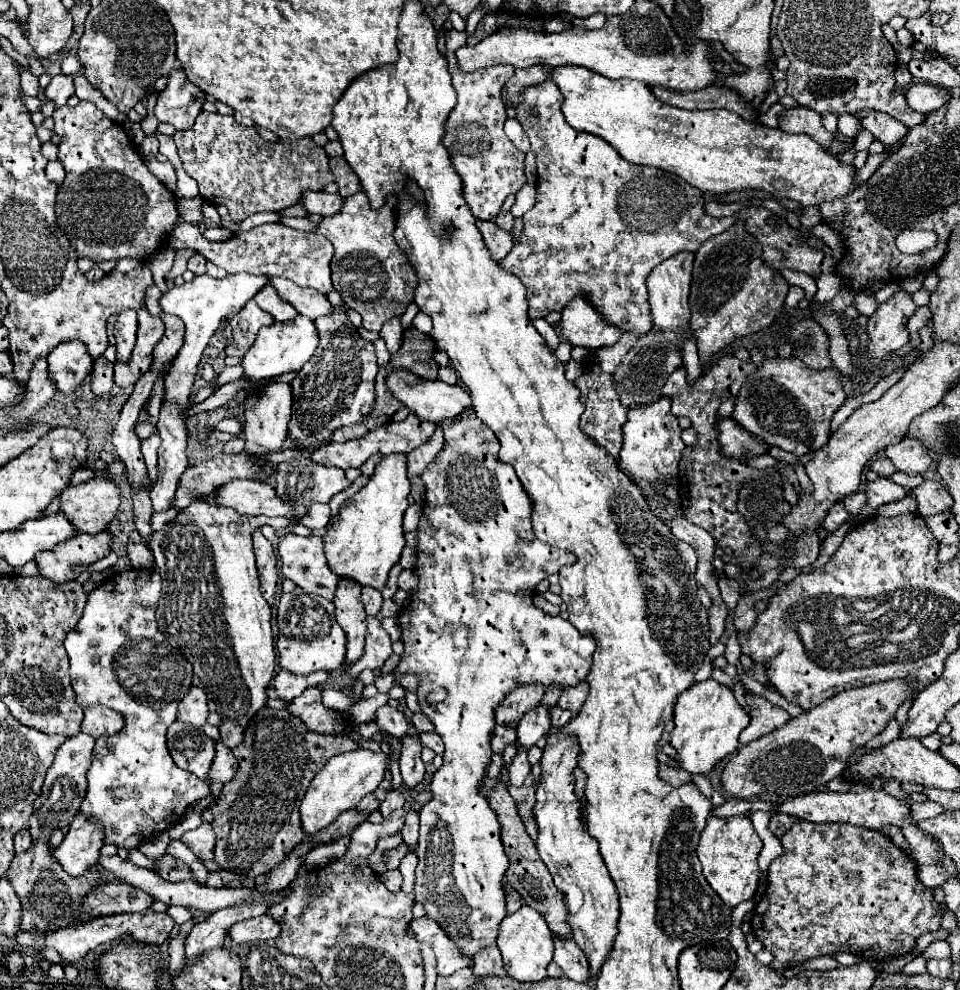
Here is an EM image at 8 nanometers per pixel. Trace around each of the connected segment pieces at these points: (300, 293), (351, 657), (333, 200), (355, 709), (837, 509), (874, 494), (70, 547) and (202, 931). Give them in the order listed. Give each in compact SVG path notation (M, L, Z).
M268 278L268 284L274 286L278 296L288 304L292 304L298 314L304 314L310 320L328 314L332 308L328 298L320 292L314 292L314 288L300 288L286 278Z
M340 580L334 596L336 622L346 632L346 662L356 662L364 652L364 634L366 634L366 612L360 600L360 584L354 580Z
M306 192L306 194L302 194L300 204L310 214L332 216L342 208L342 196L340 194L328 194L328 192Z
M377 693L367 700L357 702L349 709L349 713L356 724L370 722L374 719L376 710L386 704L389 698L388 693Z
M836 502L834 508L830 508L830 512L826 514L826 520L822 522L822 528L824 528L828 534L832 534L832 532L836 532L846 520L848 520L848 512L844 510L844 506L842 506L840 502Z
M878 478L874 482L868 482L866 496L868 496L868 504L864 508L864 516L872 516L874 510L880 504L888 504L888 502L902 500L902 496L906 496L906 488L898 486L890 478Z
M102 530L100 534L78 534L58 544L58 548L38 552L38 568L44 578L50 578L56 584L66 580L74 580L80 572L86 570L92 562L104 558L112 550L114 534L110 530Z
M240 904L222 908L218 912L212 912L206 920L198 922L192 932L186 936L186 964L194 964L198 956L202 956L206 950L222 948L226 938L226 928L232 928L236 922L266 914L266 904Z

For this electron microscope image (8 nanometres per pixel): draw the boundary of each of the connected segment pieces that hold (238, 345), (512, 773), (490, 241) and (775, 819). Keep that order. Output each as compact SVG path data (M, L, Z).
M248 300L246 306L228 320L228 324L234 332L234 338L226 346L226 356L242 358L248 352L248 348L254 344L258 330L262 326L270 326L272 322L274 322L274 318L268 312L260 310L254 304L254 300Z
M518 748L518 754L514 758L514 762L508 766L508 778L510 778L510 784L516 784L516 786L522 786L526 776L530 774L530 762L526 758L526 750Z
M476 220L476 224L478 224L478 230L480 230L480 234L484 238L484 244L490 250L492 258L496 262L500 262L510 252L510 248L512 248L510 232L500 230L492 220L490 222L488 220Z
M774 814L774 816L770 818L770 832L772 832L776 838L780 838L786 830L792 828L794 822L798 822L796 816L790 816L790 814Z

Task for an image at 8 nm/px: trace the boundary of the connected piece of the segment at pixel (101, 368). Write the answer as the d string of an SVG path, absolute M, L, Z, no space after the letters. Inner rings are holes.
M104 356L94 360L94 370L92 370L92 390L96 394L106 394L112 384L114 384L114 364L108 362Z

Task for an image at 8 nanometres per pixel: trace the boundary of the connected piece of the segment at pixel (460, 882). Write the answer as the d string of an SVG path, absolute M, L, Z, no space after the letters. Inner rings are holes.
M474 406L466 408L460 416L460 420L444 420L442 422L444 428L444 440L446 440L446 448L428 464L426 472L422 474L422 480L426 484L426 506L418 524L418 546L416 546L416 574L420 578L418 584L418 598L410 604L410 610L406 610L400 618L400 632L402 632L402 644L404 644L404 654L400 656L400 664L394 670L394 676L402 676L402 674L414 674L418 678L418 688L416 688L416 696L418 696L418 704L424 716L428 716L428 720L434 724L436 732L442 736L444 744L446 744L446 752L444 752L444 764L434 772L432 782L430 782L430 792L432 792L432 800L426 802L420 810L420 838L418 838L418 866L416 866L416 902L420 902L426 908L426 916L432 918L436 924L440 924L440 928L450 936L450 940L454 940L454 944L460 948L462 956L474 958L474 954L478 954L482 948L486 946L496 946L496 938L498 938L498 928L502 918L508 914L506 912L506 896L502 890L502 882L506 878L506 870L510 866L508 856L504 854L502 848L502 840L500 840L500 824L498 818L494 816L494 810L490 808L490 802L486 796L480 794L482 788L482 780L486 778L486 768L490 766L492 760L492 748L490 748L490 740L492 740L492 730L496 726L494 720L494 712L498 708L498 704L504 700L506 694L510 694L514 688L522 686L522 684L540 684L546 690L550 686L560 686L562 690L570 688L570 684L578 684L588 676L590 664L592 664L592 654L594 654L594 636L590 634L582 634L578 632L568 620L564 620L562 616L546 616L540 608L536 608L532 604L532 596L536 592L536 586L540 580L548 578L550 574L556 574L562 566L570 566L574 564L574 554L570 552L562 552L556 550L552 546L546 546L544 542L540 542L530 528L530 498L524 492L514 468L510 468L510 464L500 462L498 460L498 438L494 436L494 432L490 428L486 428L486 424L482 424L482 420L478 420ZM444 688L448 692L446 700L430 706L426 702L426 694L430 690L438 690Z

